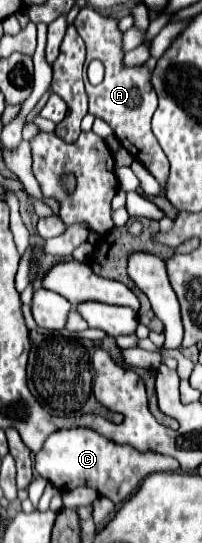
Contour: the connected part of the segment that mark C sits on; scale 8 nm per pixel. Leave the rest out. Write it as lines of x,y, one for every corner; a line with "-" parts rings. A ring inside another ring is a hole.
60,429
52,433
44,447
34,455
36,473
48,479
60,491
86,485
116,505
128,501
148,475
158,471
176,471
178,467
180,465
172,457
164,457
152,451
138,451
130,445
118,445
92,429

